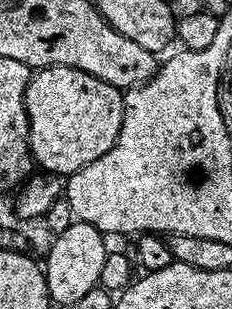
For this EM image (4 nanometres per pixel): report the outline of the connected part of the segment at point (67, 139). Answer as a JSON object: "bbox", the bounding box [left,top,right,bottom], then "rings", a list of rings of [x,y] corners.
{"bbox":[25,66,125,178],"rings":[[[51,66],[34,71],[29,77],[25,109],[29,115],[29,149],[38,169],[68,178],[83,166],[103,158],[119,138],[123,126],[125,102],[122,89],[111,86],[91,74],[71,66]]]}

